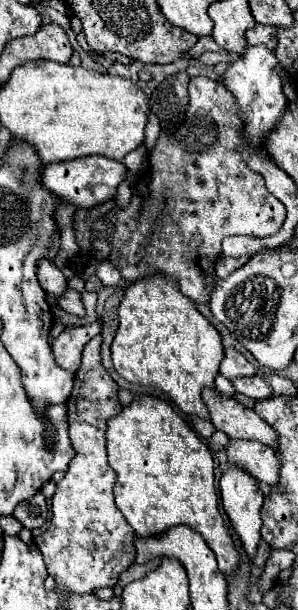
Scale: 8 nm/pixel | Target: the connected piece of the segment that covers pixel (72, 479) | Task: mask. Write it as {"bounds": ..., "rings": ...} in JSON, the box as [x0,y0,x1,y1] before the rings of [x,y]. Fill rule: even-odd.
{"bounds":[34,336,136,594],"rings":[[[94,336],[82,354],[82,364],[76,372],[68,406],[70,438],[76,456],[66,470],[66,476],[56,484],[52,496],[52,520],[44,534],[34,538],[40,548],[48,572],[58,580],[58,588],[64,594],[92,594],[96,588],[116,586],[118,576],[136,558],[136,534],[122,518],[114,504],[112,488],[116,472],[106,458],[106,422],[122,412],[118,402],[118,386],[102,366],[100,358],[102,336]]]}

